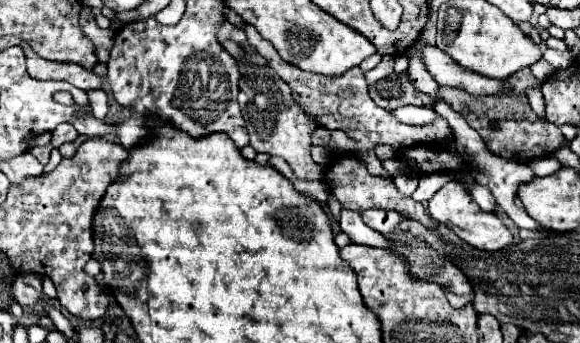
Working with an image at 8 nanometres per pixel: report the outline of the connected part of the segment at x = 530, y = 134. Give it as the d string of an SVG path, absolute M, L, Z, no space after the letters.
M526 67L514 73L514 77L506 79L506 87L514 91L514 97L490 95L490 97L474 99L474 95L466 95L464 91L454 91L452 87L440 87L440 95L454 111L458 111L468 121L472 129L478 131L478 135L484 139L486 147L494 155L500 155L516 163L530 163L534 159L554 155L564 145L564 135L560 133L560 129L552 123L546 123L546 119L538 117L526 99L526 87L540 87L540 85L542 83L534 79L530 69Z

